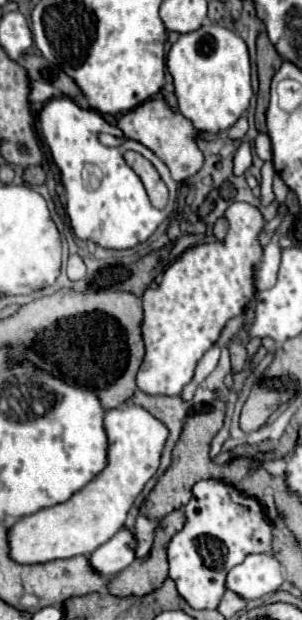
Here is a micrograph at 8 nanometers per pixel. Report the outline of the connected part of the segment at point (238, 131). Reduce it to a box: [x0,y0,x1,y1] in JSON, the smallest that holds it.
[229,116,247,140]

